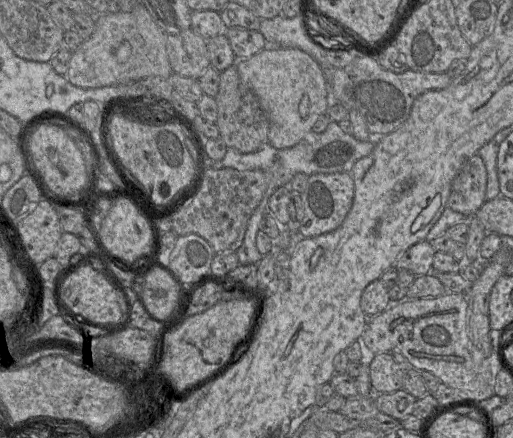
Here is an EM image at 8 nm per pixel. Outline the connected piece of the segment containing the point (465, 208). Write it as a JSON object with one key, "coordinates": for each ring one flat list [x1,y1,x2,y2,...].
{"coordinates":[[477,154,459,170,451,186,447,206,453,211,472,217,486,202,487,169]]}

